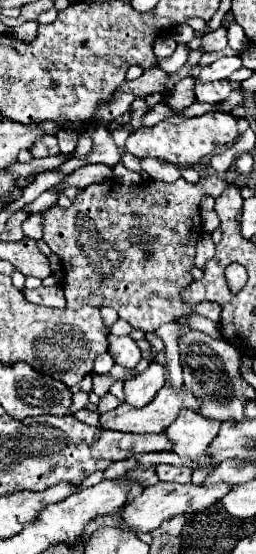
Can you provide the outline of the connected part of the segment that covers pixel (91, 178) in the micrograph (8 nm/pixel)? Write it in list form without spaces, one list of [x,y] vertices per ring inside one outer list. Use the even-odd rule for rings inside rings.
[[[88,164],[84,168],[78,168],[76,172],[72,172],[62,184],[58,184],[56,188],[68,188],[68,186],[80,186],[80,188],[86,188],[90,184],[96,184],[96,182],[102,182],[102,180],[108,180],[112,176],[112,170],[106,166],[106,164]]]

